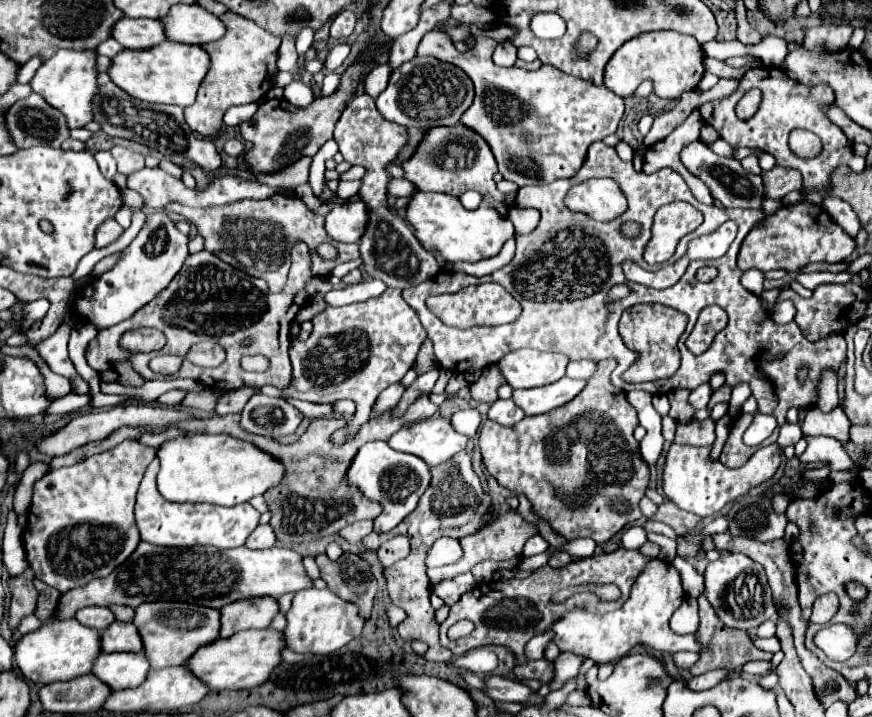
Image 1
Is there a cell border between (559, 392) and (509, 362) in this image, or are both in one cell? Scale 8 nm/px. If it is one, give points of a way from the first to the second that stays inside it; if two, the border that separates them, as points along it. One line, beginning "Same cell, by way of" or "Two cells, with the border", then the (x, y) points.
Two cells, with the border (514, 389), (543, 387), (547, 384), (554, 384), (555, 382), (557, 382), (557, 380), (560, 380), (561, 378), (563, 378), (563, 376), (566, 375)

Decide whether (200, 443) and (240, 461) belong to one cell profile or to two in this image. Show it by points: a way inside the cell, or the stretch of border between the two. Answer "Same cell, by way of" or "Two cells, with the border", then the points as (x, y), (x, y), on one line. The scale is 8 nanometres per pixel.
Same cell, by way of (220, 460)

